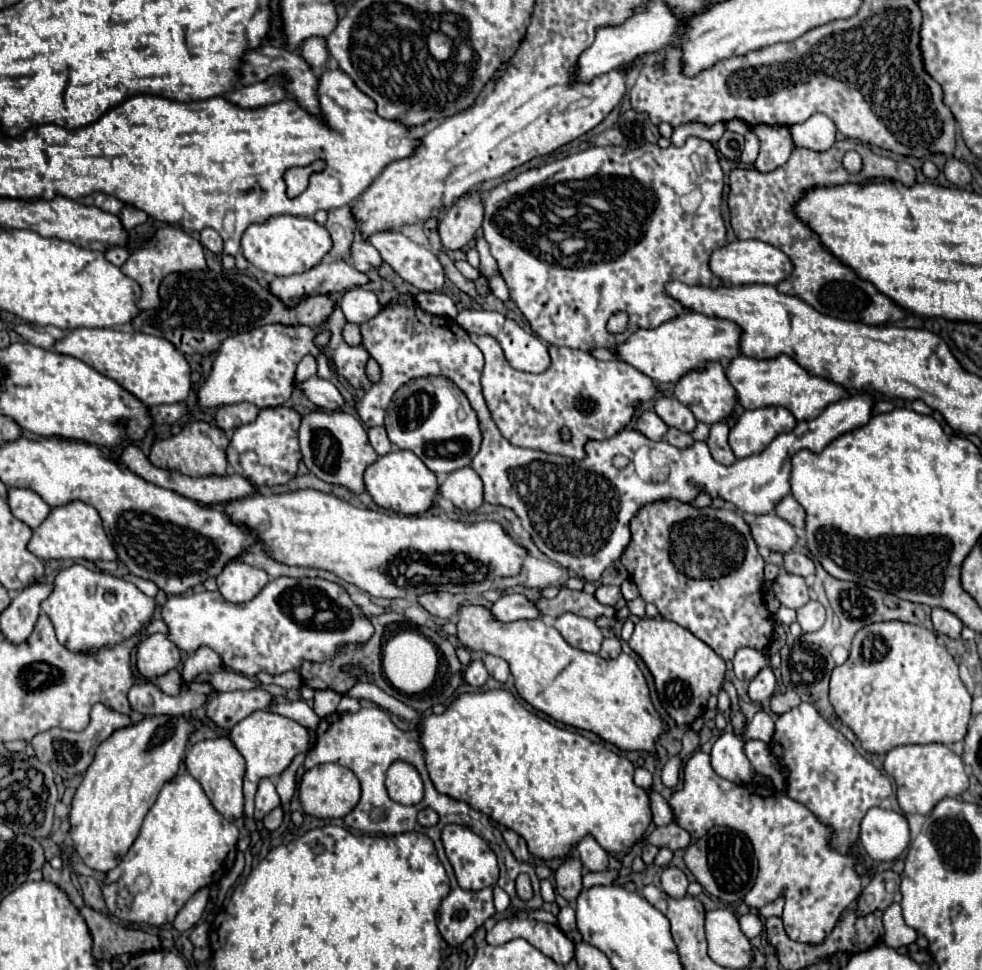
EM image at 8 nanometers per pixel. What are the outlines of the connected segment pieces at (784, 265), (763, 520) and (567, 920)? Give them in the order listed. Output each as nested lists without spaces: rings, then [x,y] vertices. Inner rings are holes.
[[[749,239],[749,241],[733,241],[733,243],[727,243],[725,247],[719,247],[711,253],[711,259],[709,259],[709,267],[713,271],[715,277],[719,277],[721,281],[725,283],[731,283],[731,285],[747,285],[747,283],[767,283],[767,285],[777,285],[779,281],[783,281],[793,265],[789,261],[789,257],[779,251],[777,247],[773,245],[767,245],[763,241],[757,241],[757,239]]]
[[[775,511],[757,515],[755,521],[749,523],[749,527],[751,527],[751,535],[759,547],[787,553],[797,545],[797,535],[795,535],[793,527],[785,519],[775,515]]]
[[[563,907],[559,913],[559,927],[563,931],[573,931],[577,929],[577,921],[575,921],[575,911],[573,907]]]

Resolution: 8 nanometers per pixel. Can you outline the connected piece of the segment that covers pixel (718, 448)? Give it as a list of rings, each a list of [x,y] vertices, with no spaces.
[[[721,421],[721,423],[715,423],[711,427],[709,439],[707,439],[707,445],[709,445],[713,459],[717,463],[723,463],[723,465],[735,463],[735,455],[733,455],[729,443],[727,443],[727,435],[729,435],[729,425],[725,421]]]

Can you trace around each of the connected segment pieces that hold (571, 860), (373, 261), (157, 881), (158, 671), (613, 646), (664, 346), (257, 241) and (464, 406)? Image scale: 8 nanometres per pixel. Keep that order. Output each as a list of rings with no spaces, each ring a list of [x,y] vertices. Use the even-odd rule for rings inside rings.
[[[571,855],[571,857],[567,857],[567,859],[559,865],[559,869],[555,871],[555,881],[557,881],[555,889],[557,889],[557,893],[559,893],[561,897],[565,897],[565,899],[571,901],[571,903],[575,903],[577,895],[579,895],[581,889],[583,889],[581,869],[583,869],[581,861],[579,861],[575,855]]]
[[[359,237],[351,243],[351,259],[353,259],[353,267],[363,273],[377,269],[383,263],[379,251],[371,243],[361,241]]]
[[[191,775],[173,777],[169,783],[165,783],[155,805],[149,809],[141,833],[127,855],[115,869],[107,873],[107,877],[113,873],[121,873],[123,877],[121,883],[119,879],[105,879],[101,891],[107,909],[115,917],[131,923],[147,923],[157,927],[173,923],[177,911],[193,893],[197,893],[201,887],[215,883],[215,875],[217,879],[221,879],[227,873],[227,865],[233,865],[237,853],[237,835],[239,829],[235,823],[215,811],[203,787],[199,787],[199,781],[195,781]],[[139,875],[147,875],[151,879],[149,889],[139,891],[135,895],[131,911],[123,913],[115,907],[117,891],[121,887],[133,885]]]
[[[155,633],[147,639],[143,639],[137,647],[137,671],[145,679],[157,679],[165,675],[167,671],[175,669],[181,661],[181,653],[175,643],[171,643],[165,635]]]
[[[617,637],[605,639],[603,645],[601,645],[601,651],[599,651],[599,655],[603,659],[615,659],[615,657],[619,657],[619,653],[621,653],[621,643],[619,643]]]
[[[683,311],[675,319],[669,319],[655,329],[639,329],[631,333],[627,341],[615,345],[613,353],[653,381],[677,383],[691,369],[701,369],[711,361],[719,361],[721,357],[737,357],[739,337],[741,329],[731,321],[713,319],[695,311]]]
[[[275,215],[263,223],[253,223],[245,229],[241,239],[243,255],[257,269],[271,275],[295,275],[317,267],[331,251],[331,237],[325,227],[317,225],[309,217]]]
[[[421,377],[403,385],[387,407],[385,429],[393,445],[413,451],[437,475],[467,467],[481,445],[475,411],[465,393],[445,377]]]

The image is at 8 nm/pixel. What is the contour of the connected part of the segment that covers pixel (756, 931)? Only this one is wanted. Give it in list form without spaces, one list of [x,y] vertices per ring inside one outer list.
[[[748,913],[739,919],[740,928],[748,939],[752,939],[759,935],[763,930],[763,924],[759,917]]]

